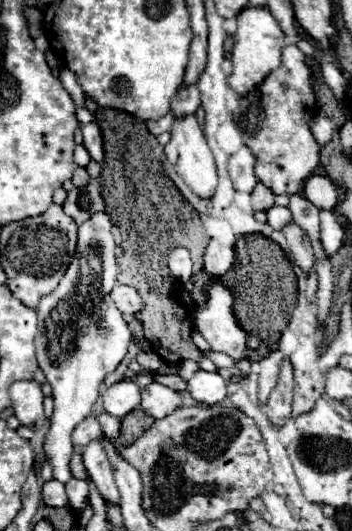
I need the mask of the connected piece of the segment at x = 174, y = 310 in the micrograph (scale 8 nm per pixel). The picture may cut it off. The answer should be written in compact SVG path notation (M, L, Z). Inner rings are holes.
M98 108L96 122L104 136L104 162L102 162L102 174L100 174L100 190L102 190L102 198L106 202L106 214L122 232L120 246L124 252L122 252L122 256L118 256L118 282L138 290L144 306L138 314L134 314L134 318L142 322L146 340L152 342L154 350L162 356L164 362L168 362L168 364L178 364L180 360L200 362L202 354L190 342L192 322L188 318L188 312L174 298L176 278L168 270L168 256L178 246L188 248L192 254L202 254L200 250L204 250L208 244L208 234L204 230L204 224L202 224L198 212L184 200L180 190L166 176L166 172L162 168L162 146L158 144L156 136L152 136L148 132L148 128L142 120L138 120L132 114L120 112L120 110Z

